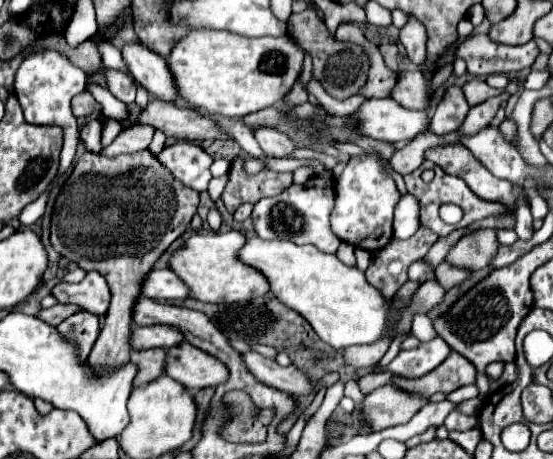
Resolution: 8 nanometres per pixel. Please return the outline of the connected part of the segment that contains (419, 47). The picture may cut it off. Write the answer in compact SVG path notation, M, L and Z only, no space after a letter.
M409 16L407 24L399 30L399 42L405 46L407 56L409 56L411 62L421 64L425 60L427 32L425 32L425 26L419 20L415 20L413 16Z

